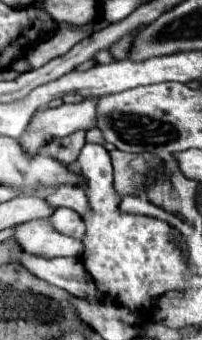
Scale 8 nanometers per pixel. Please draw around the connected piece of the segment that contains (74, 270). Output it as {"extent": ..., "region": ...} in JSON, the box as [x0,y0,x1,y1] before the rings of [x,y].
{"extent":[17,255,105,301],"region":[[[21,255],[17,263],[25,267],[31,275],[69,291],[71,295],[79,299],[83,297],[99,299],[99,301],[105,299],[105,295],[97,289],[97,285],[85,271],[79,257],[75,259],[33,259],[31,255]]]}

